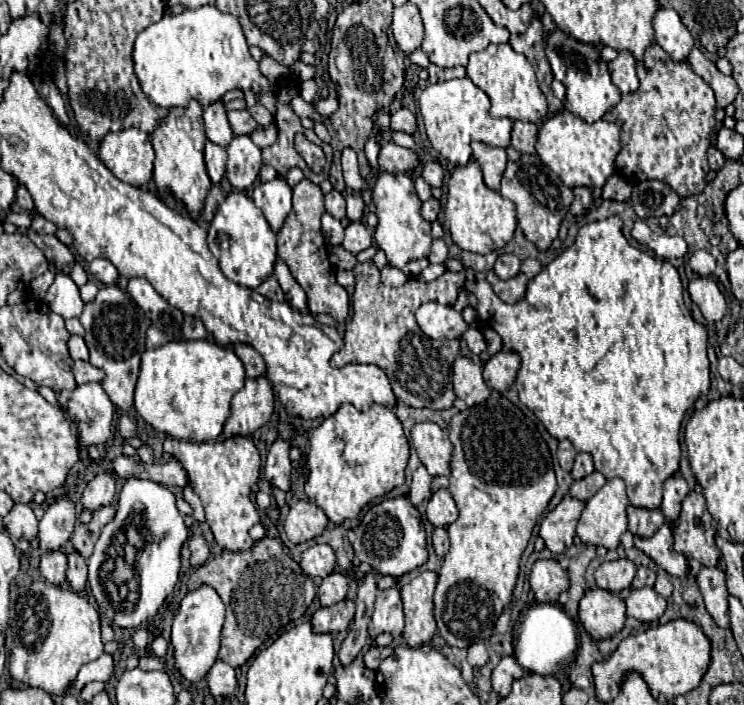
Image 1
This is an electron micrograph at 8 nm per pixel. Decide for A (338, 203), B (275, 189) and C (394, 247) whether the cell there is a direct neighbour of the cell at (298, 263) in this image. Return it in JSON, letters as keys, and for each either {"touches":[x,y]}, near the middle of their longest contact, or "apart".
{"A":{"touches":[323,204]},"B":{"touches":[289,211]},"C":"apart"}

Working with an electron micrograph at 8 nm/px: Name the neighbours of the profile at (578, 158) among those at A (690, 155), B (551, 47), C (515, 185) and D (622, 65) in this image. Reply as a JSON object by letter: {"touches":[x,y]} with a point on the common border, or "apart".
{"A":{"touches":[620,143]},"B":{"touches":[580,117]},"C":{"touches":[553,171]},"D":"apart"}

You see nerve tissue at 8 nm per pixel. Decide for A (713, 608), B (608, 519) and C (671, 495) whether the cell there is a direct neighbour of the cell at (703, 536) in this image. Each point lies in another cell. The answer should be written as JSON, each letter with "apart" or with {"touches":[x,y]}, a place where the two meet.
{"A":{"touches":[708,566]},"B":"apart","C":{"touches":[681,509]}}

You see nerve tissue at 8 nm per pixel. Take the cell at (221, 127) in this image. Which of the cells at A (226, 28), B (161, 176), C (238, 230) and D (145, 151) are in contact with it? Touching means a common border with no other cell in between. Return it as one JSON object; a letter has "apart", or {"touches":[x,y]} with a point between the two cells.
{"A":{"touches":[212,103]},"B":{"touches":[203,126]},"C":"apart","D":"apart"}

